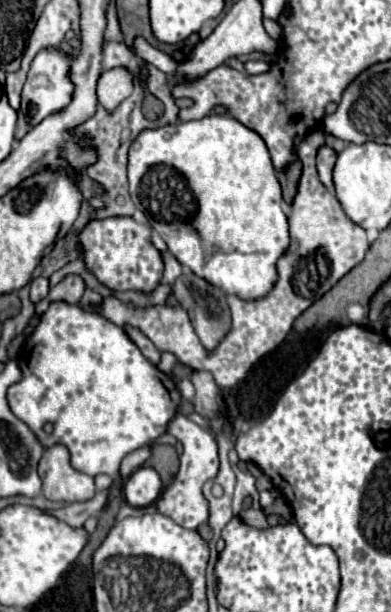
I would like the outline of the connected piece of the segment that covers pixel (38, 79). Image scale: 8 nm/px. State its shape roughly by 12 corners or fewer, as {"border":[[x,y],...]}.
{"border":[[36,55],[22,89],[30,127],[64,109],[74,87],[70,57]]}

